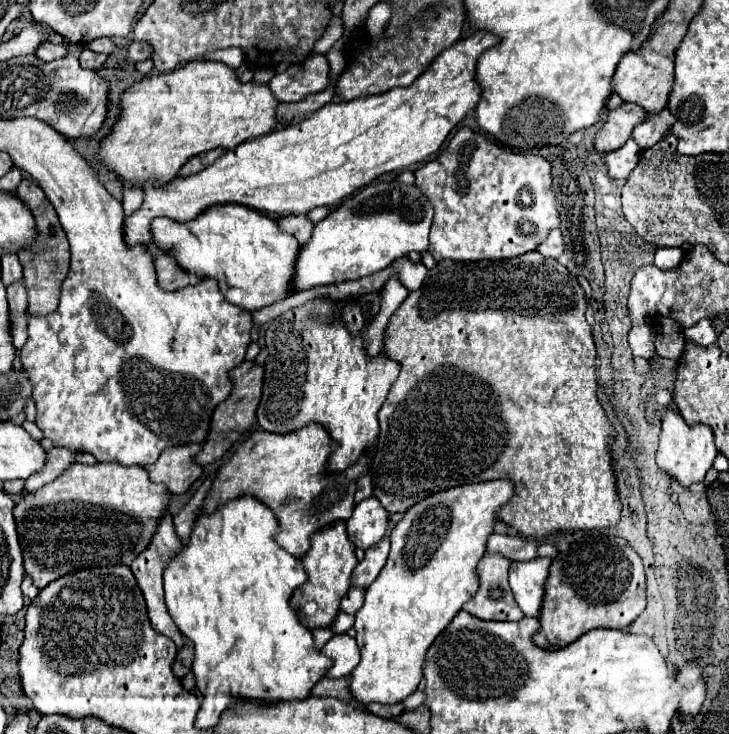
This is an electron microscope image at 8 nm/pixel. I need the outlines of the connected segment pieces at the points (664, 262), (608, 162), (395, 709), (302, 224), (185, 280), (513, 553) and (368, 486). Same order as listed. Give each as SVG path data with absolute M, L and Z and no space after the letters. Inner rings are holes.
M658 248L656 250L656 266L660 270L674 270L684 258L682 248Z
M628 138L624 148L604 152L602 160L610 178L626 180L628 172L632 172L632 168L638 164L638 156L640 156L640 146L632 138Z
M372 702L372 704L368 704L366 706L372 714L376 714L376 716L380 716L380 718L394 718L394 716L398 716L398 714L402 714L404 712L404 706L402 704L394 704L394 706L384 706L384 704L378 704L378 702Z
M282 216L276 220L276 224L282 232L292 234L300 244L306 244L312 234L312 222L306 216Z
M154 254L154 268L158 274L158 286L164 288L166 292L184 288L188 284L196 284L200 282L198 276L192 276L190 272L184 272L182 268L176 268L176 264L172 264L172 260L168 260L164 254Z
M492 534L488 540L488 552L502 554L508 560L528 560L536 556L536 540L528 540L514 534Z
M368 473L364 475L364 478L362 478L362 480L360 480L360 484L358 484L358 490L354 495L354 504L356 505L358 502L373 496L373 488L372 476Z

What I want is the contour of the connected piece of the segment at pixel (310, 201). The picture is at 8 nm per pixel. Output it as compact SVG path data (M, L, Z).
M474 32L472 36L458 40L448 52L442 52L416 80L416 84L408 88L392 88L384 94L364 96L350 102L330 102L320 110L312 112L308 118L278 128L260 138L252 138L242 142L238 148L228 150L220 160L216 160L210 168L198 172L190 178L174 178L172 182L160 188L144 188L146 196L140 206L124 224L124 238L128 244L152 244L150 238L150 220L156 216L168 216L178 222L186 222L196 214L204 212L204 208L214 204L244 204L254 210L274 212L274 214L306 214L316 206L336 206L352 192L368 186L380 174L392 170L406 170L428 160L446 140L450 130L476 106L480 98L480 86L474 78L478 56L492 48L498 42L490 32Z

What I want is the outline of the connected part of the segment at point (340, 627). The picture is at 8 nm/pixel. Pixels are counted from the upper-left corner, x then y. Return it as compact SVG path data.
M338 614L336 616L336 620L332 622L332 626L330 626L330 630L334 632L334 634L344 634L344 632L348 632L350 628L352 628L352 624L354 624L354 616L346 616L346 614Z

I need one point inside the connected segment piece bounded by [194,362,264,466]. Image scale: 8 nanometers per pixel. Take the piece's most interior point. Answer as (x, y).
(232, 418)

